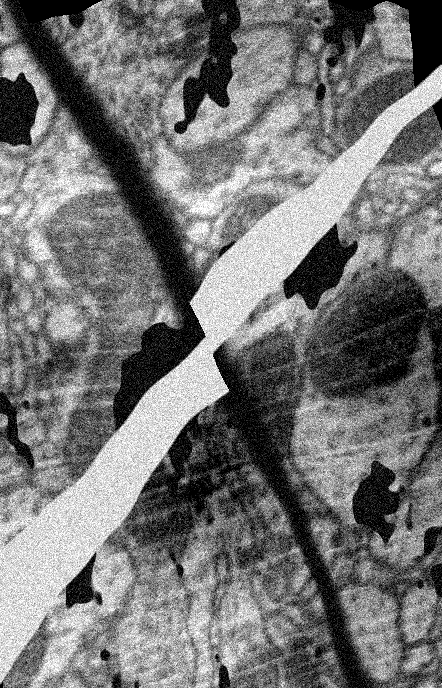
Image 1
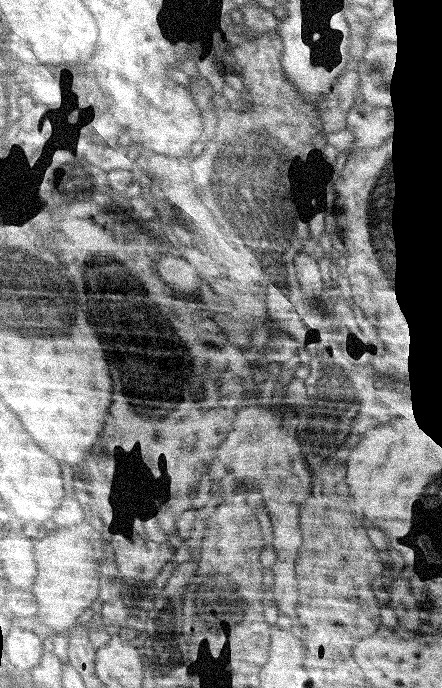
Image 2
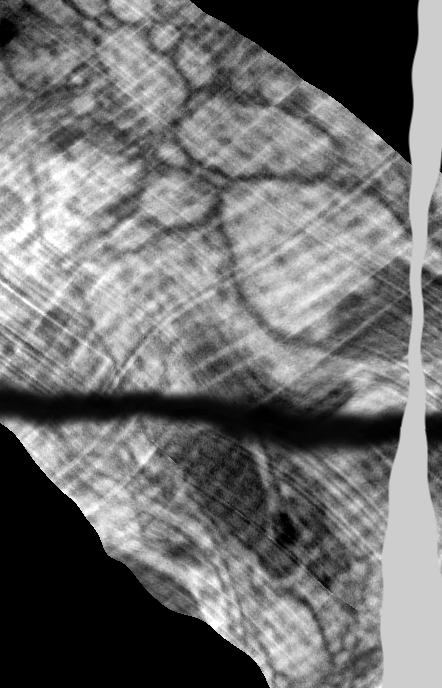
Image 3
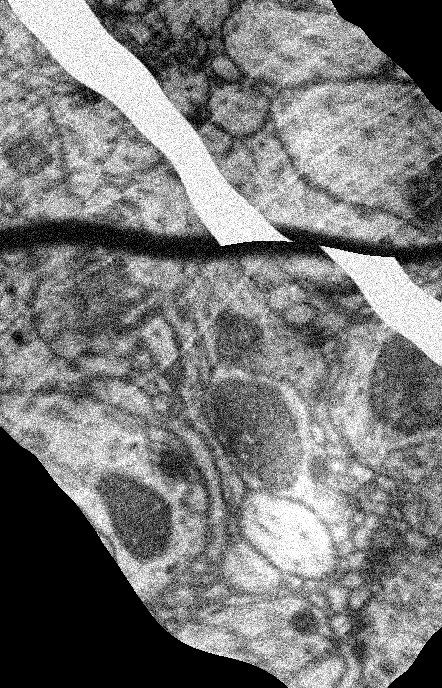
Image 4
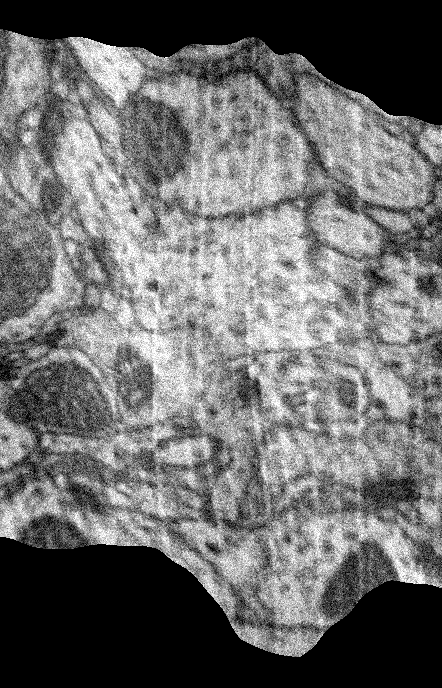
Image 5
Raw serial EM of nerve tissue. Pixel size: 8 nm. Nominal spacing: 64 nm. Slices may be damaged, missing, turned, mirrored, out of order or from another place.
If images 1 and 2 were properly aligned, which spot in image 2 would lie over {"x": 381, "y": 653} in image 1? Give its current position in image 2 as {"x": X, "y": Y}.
{"x": 56, "y": 593}

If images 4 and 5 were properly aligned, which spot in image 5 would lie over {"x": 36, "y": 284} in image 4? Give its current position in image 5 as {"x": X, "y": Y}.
{"x": 282, "y": 499}

